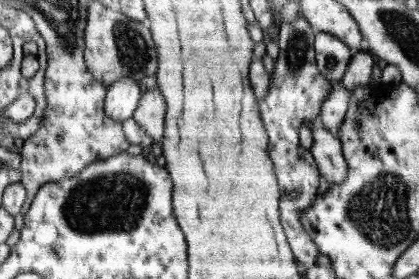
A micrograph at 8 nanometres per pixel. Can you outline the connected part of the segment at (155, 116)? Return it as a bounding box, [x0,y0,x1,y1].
[132,90,166,142]

